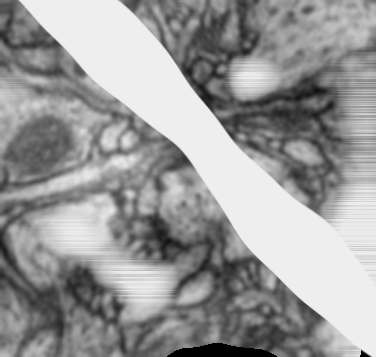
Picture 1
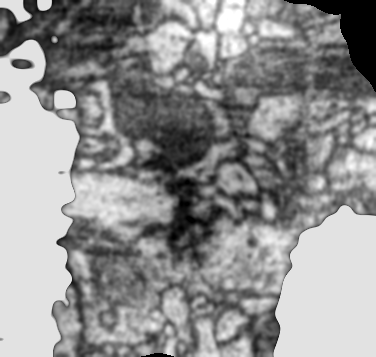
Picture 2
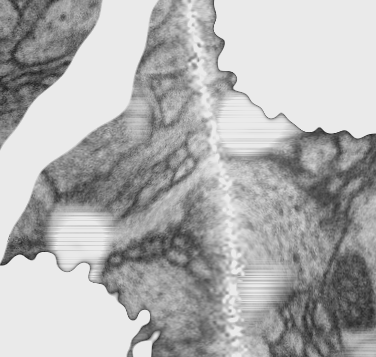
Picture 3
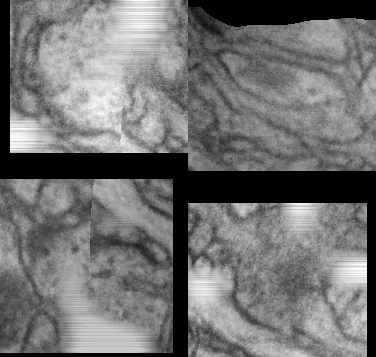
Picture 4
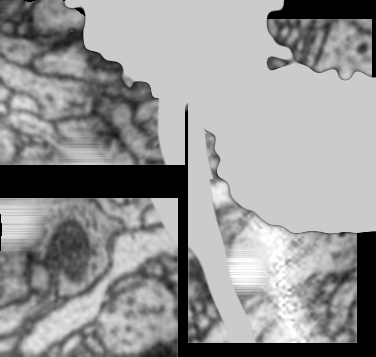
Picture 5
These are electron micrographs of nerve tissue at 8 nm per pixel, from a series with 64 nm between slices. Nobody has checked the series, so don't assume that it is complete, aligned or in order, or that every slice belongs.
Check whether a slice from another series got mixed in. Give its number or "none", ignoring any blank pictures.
2

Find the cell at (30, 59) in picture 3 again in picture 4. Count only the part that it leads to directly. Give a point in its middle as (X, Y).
(280, 84)

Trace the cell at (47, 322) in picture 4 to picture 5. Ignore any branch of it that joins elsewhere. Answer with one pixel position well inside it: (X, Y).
(346, 294)

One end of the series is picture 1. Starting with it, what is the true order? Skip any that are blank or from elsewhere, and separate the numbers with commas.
1, 5, 4, 3

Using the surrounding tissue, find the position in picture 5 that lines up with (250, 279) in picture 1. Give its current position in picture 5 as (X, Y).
(321, 298)

